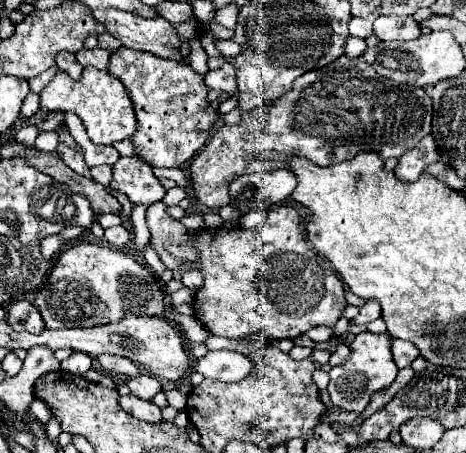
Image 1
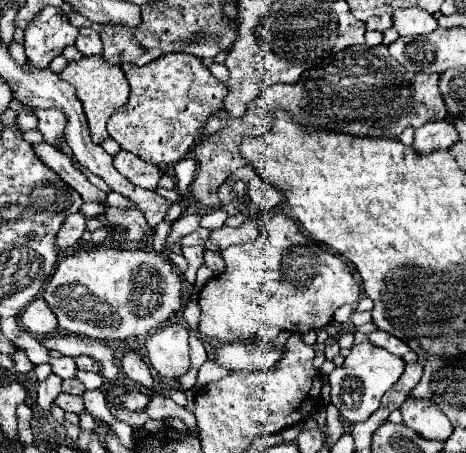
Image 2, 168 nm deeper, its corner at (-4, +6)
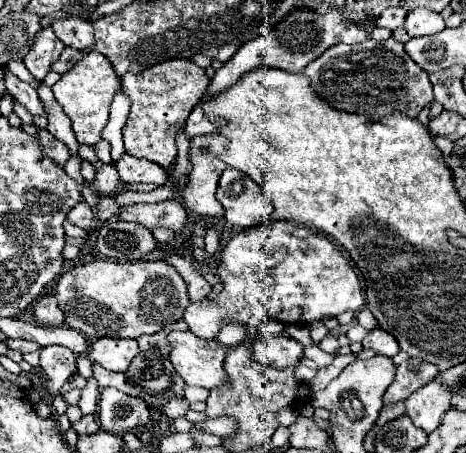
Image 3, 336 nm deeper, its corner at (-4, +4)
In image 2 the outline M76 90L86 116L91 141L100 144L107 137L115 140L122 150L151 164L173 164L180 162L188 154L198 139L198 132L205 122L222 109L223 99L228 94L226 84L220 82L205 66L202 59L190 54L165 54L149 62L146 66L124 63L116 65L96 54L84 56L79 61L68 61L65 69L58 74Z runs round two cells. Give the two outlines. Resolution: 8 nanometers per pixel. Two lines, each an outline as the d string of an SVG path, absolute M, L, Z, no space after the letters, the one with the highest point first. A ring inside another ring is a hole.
M185 53L165 54L146 66L124 63L121 69L129 81L130 94L125 106L117 108L107 120L109 137L115 140L122 150L135 154L145 162L156 165L180 162L196 143L200 128L203 128L209 117L221 111L223 99L228 94L226 84L213 76L202 59Z
M99 54L83 55L79 61L68 61L65 69L58 75L61 80L65 80L75 88L89 125L91 141L101 145L101 142L109 137L106 128L107 120L113 115L113 112L117 111L117 108L125 106L130 94L129 81L127 81L121 65L107 62Z

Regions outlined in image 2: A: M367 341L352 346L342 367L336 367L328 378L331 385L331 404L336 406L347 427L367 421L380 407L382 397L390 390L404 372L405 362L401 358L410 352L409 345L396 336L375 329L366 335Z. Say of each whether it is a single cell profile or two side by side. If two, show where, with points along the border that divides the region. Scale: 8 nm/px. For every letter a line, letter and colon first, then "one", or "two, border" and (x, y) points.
A: two, border (367, 341), (384, 347), (400, 357)

